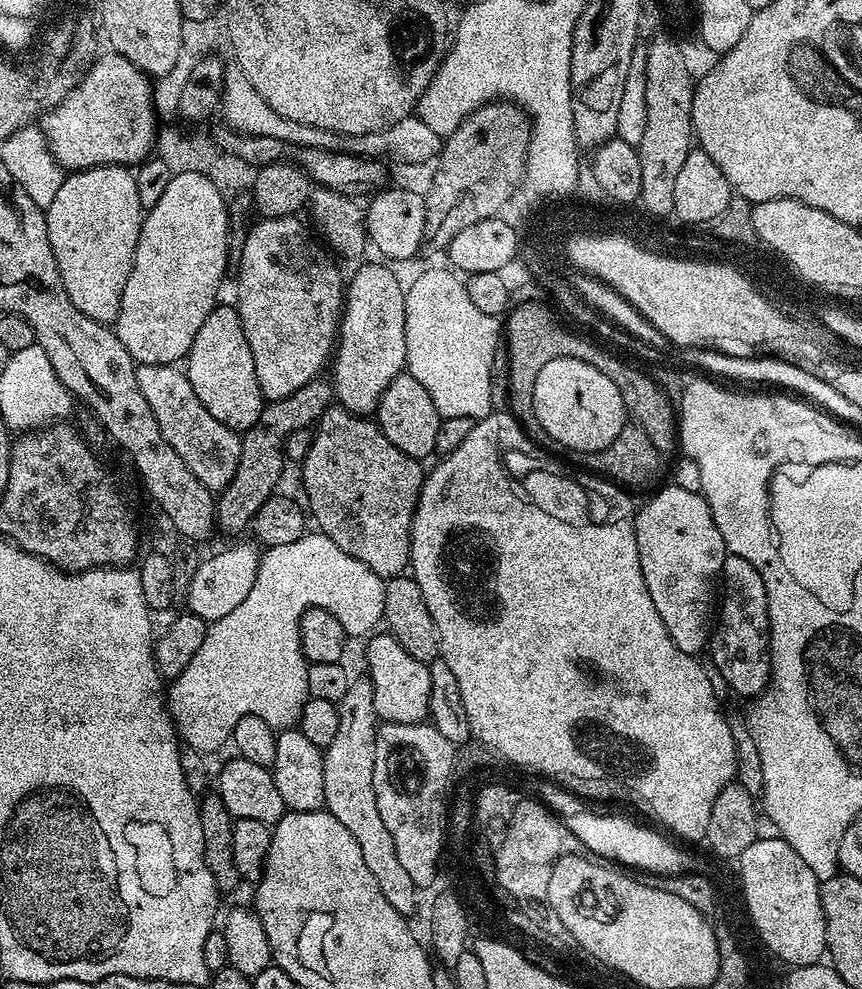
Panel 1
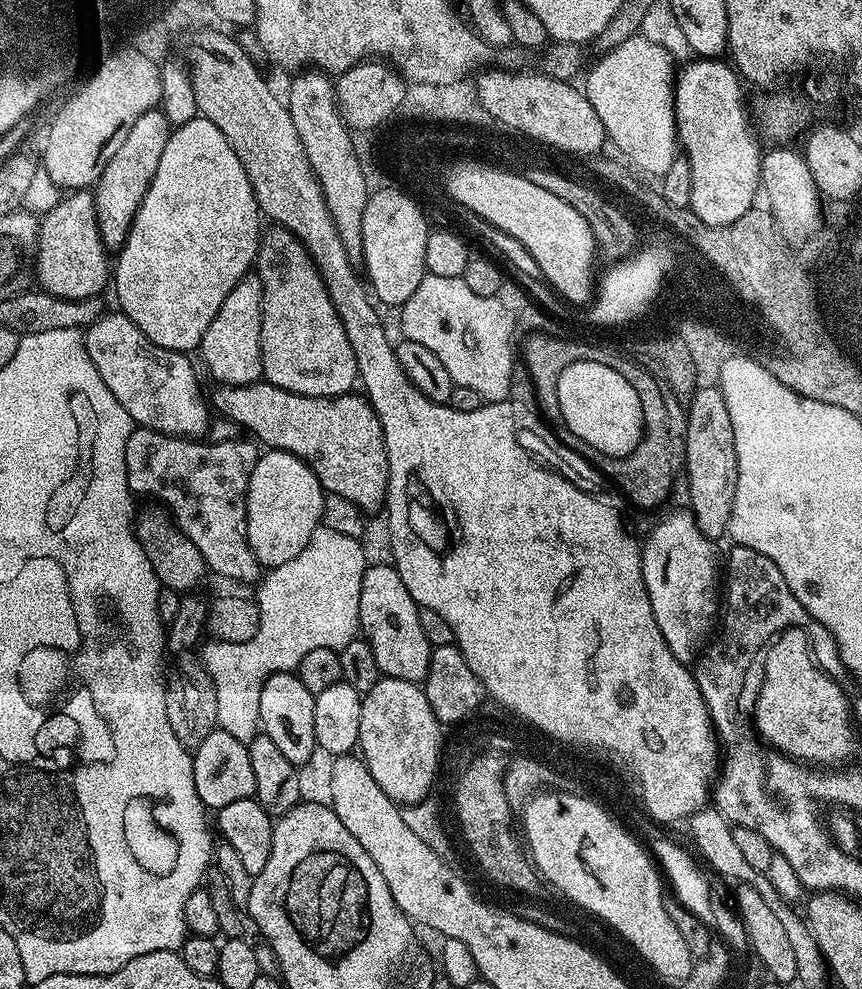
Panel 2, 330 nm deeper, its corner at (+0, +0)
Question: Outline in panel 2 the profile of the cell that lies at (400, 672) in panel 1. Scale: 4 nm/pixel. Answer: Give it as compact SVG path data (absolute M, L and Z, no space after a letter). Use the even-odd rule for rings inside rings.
M369 563L365 567L360 591L360 632L372 645L377 666L384 676L423 685L430 670L433 647L422 631L420 610L391 563Z

